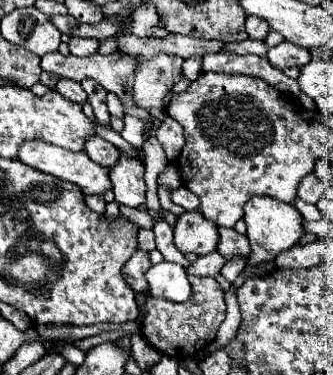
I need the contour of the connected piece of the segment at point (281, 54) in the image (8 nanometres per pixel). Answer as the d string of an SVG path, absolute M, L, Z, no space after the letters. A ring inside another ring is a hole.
M282 41L280 45L268 49L268 59L278 69L302 67L302 65L306 65L310 61L310 53L304 47L296 47L294 43Z

